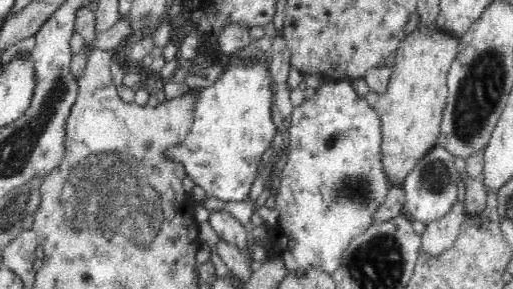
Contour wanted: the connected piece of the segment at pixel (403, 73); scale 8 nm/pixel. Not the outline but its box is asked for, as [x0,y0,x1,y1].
[374,25,459,187]

